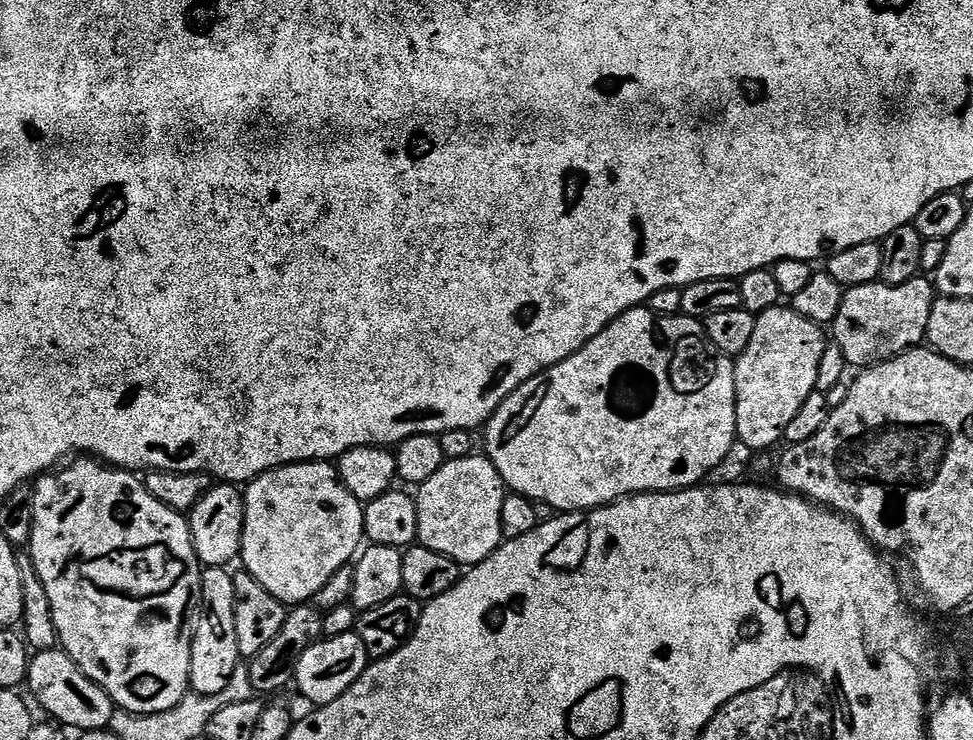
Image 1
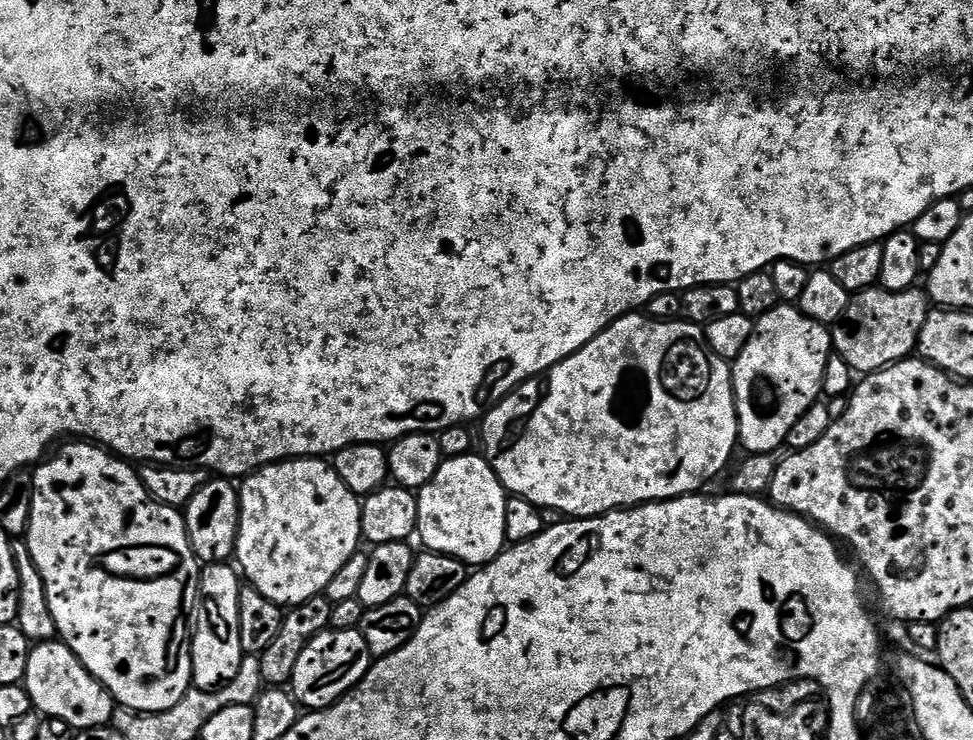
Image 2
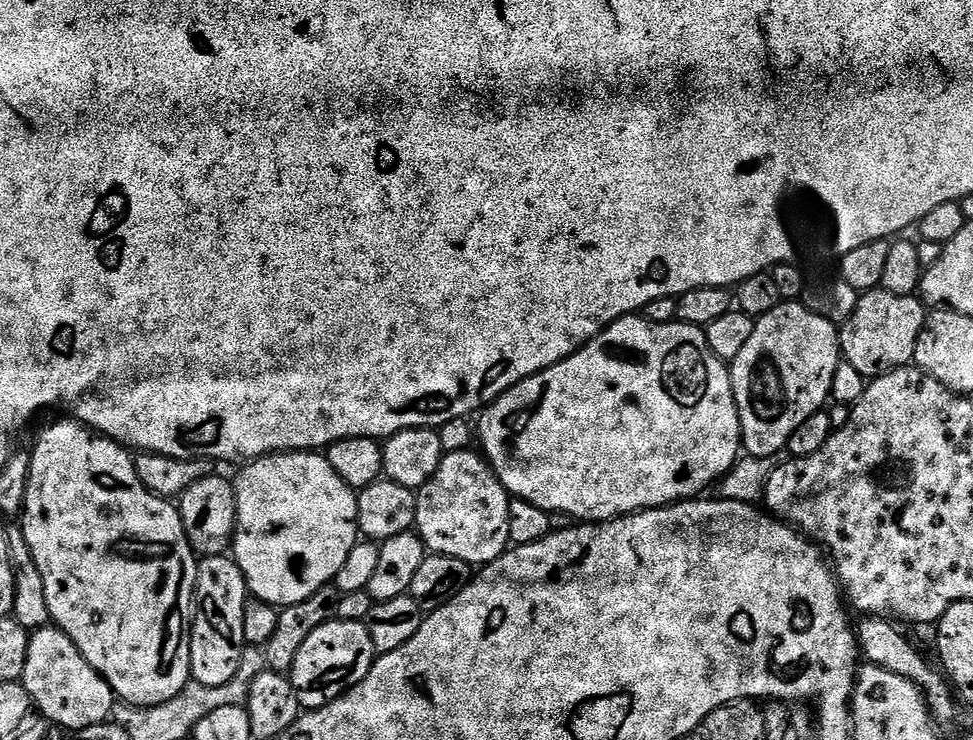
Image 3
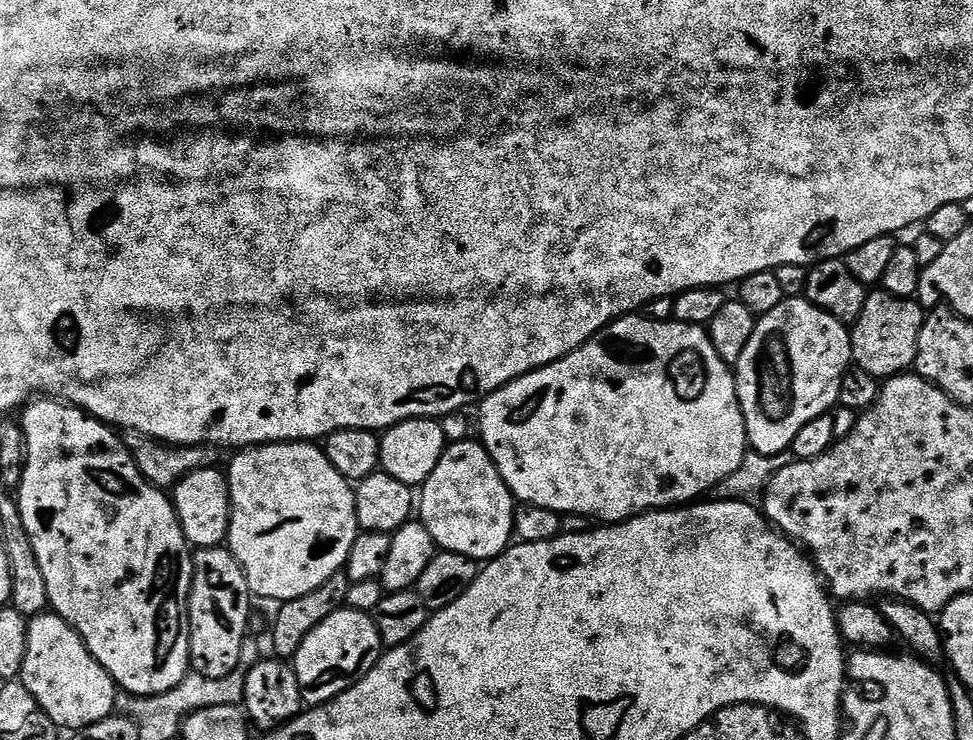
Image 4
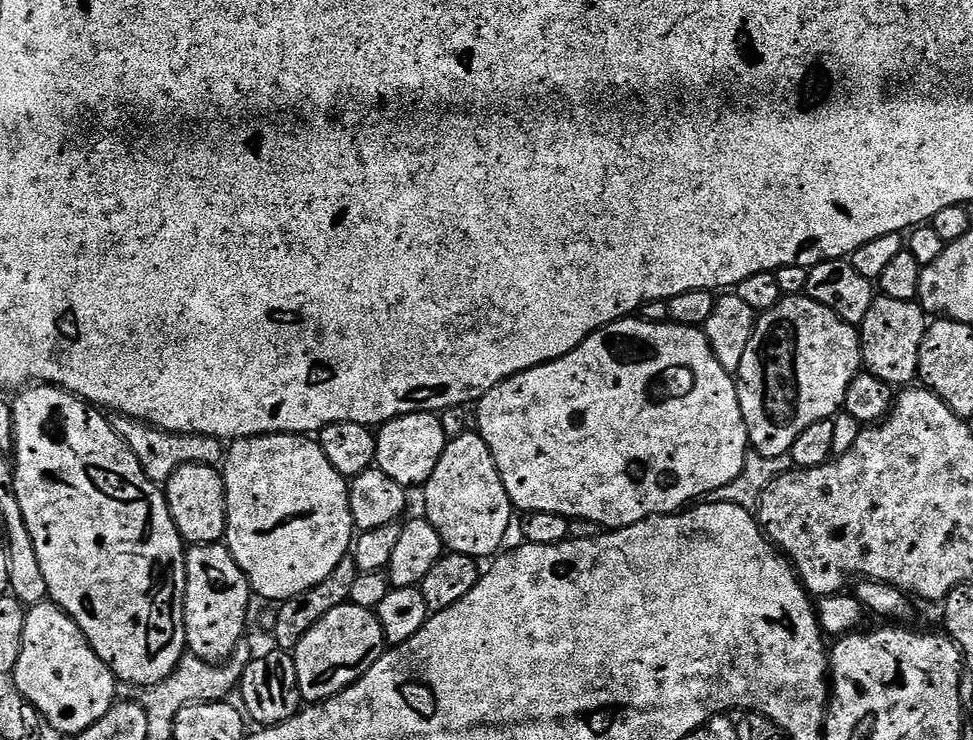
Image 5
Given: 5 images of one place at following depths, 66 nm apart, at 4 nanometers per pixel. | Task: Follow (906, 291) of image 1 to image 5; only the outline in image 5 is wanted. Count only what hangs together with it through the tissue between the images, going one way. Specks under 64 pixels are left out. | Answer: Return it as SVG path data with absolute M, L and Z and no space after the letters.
M877 295L870 310L866 310L866 318L858 326L863 367L887 384L911 385L918 376L918 354L922 350L922 338L929 323L929 313L925 312L916 300L898 302L898 298Z

